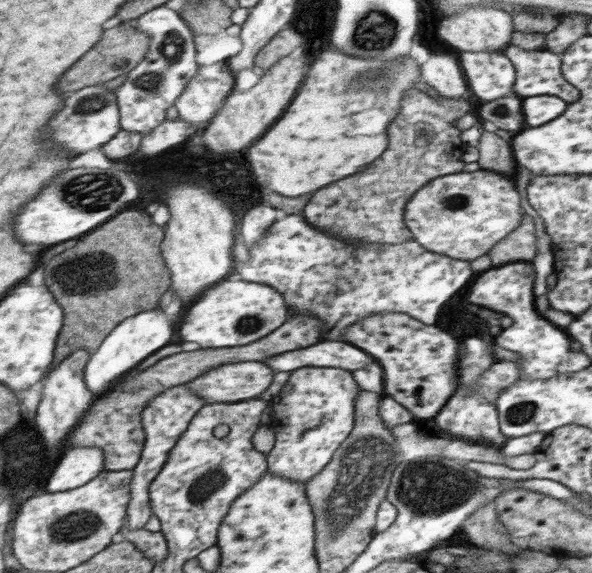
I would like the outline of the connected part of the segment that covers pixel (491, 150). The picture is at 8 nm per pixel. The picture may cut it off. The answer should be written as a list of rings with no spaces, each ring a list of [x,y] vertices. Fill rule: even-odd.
[[[481,129],[477,150],[479,152],[477,163],[480,169],[494,171],[513,179],[516,164],[512,149],[506,141],[494,133]]]

